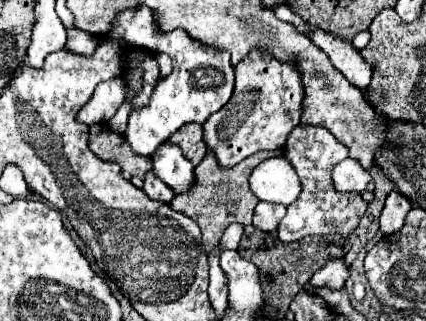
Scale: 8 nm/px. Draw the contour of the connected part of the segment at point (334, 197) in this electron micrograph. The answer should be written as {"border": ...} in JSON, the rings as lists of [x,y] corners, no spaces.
{"border":[[[299,125],[293,129],[293,133],[287,139],[285,145],[285,157],[291,161],[295,167],[303,191],[295,203],[287,207],[287,215],[281,219],[277,227],[277,237],[283,243],[298,241],[306,235],[325,236],[329,233],[341,233],[341,235],[351,235],[351,231],[359,225],[359,219],[365,215],[367,203],[361,199],[361,195],[353,193],[337,193],[333,189],[331,181],[331,171],[337,163],[347,159],[347,149],[341,145],[327,129],[321,127],[311,127],[311,125]]]}

